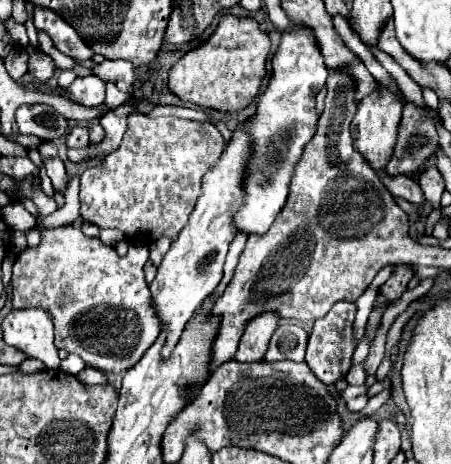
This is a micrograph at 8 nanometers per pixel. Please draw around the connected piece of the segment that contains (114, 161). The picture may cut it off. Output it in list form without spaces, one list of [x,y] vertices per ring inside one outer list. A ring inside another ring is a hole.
[[[143,114],[129,116],[129,130],[123,136],[121,146],[105,156],[99,166],[91,166],[81,174],[81,220],[95,224],[97,228],[121,228],[129,238],[141,238],[153,242],[161,236],[177,239],[195,208],[201,178],[207,168],[213,168],[223,152],[223,136],[209,122],[181,120],[181,118],[147,118]]]

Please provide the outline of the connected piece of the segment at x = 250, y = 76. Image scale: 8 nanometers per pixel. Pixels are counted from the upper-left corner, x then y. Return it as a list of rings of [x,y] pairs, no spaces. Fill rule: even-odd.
[[[221,16],[213,36],[195,50],[189,50],[169,72],[169,90],[183,102],[219,112],[239,112],[253,102],[267,78],[271,40],[253,18]]]

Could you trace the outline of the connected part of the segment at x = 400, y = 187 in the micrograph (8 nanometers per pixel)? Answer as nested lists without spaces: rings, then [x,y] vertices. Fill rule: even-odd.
[[[377,172],[379,178],[383,180],[383,184],[387,186],[387,190],[393,194],[393,196],[399,196],[399,198],[405,198],[407,202],[415,204],[415,206],[423,206],[425,204],[425,198],[423,198],[423,192],[421,188],[417,186],[417,182],[409,176],[395,176],[395,178],[389,178],[385,172]]]

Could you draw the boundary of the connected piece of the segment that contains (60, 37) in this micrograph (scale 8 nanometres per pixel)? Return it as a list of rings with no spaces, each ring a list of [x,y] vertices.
[[[35,6],[33,8],[33,24],[39,32],[47,32],[53,40],[55,48],[75,60],[89,60],[93,50],[79,38],[79,34],[53,10]]]

